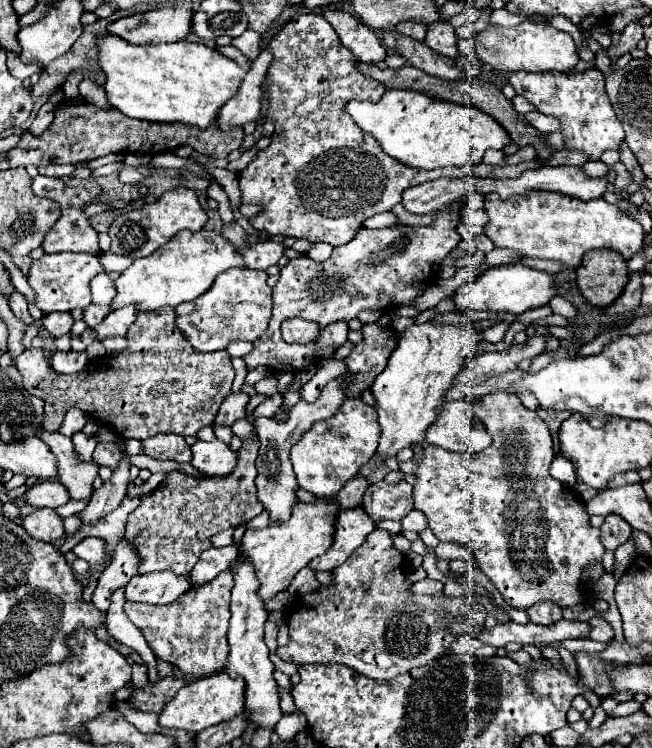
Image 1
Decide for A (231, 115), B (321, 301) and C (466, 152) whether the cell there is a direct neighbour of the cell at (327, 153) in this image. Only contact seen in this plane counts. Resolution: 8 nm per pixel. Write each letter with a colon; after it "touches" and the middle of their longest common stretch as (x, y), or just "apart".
A: touches (270, 64)
B: touches (350, 239)
C: touches (380, 143)

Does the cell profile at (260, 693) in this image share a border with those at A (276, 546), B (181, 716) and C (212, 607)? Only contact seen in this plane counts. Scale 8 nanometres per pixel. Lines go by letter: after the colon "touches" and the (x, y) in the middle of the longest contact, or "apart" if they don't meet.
A: touches (256, 576)
B: touches (244, 682)
C: touches (229, 618)

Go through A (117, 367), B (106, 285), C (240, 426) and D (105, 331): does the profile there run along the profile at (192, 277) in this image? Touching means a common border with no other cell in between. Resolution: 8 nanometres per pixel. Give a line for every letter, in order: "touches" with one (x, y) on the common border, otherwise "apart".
A: touches (157, 308)
B: touches (115, 294)
C: apart
D: touches (128, 304)

